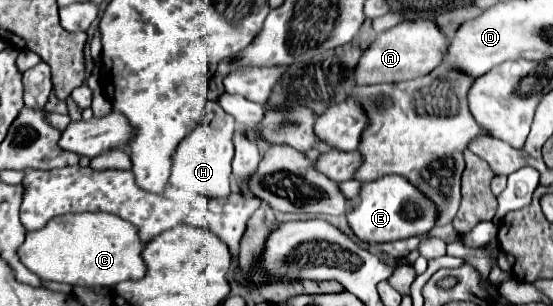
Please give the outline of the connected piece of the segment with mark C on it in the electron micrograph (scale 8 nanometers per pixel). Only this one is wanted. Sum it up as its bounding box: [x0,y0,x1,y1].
[18,214,146,288]

